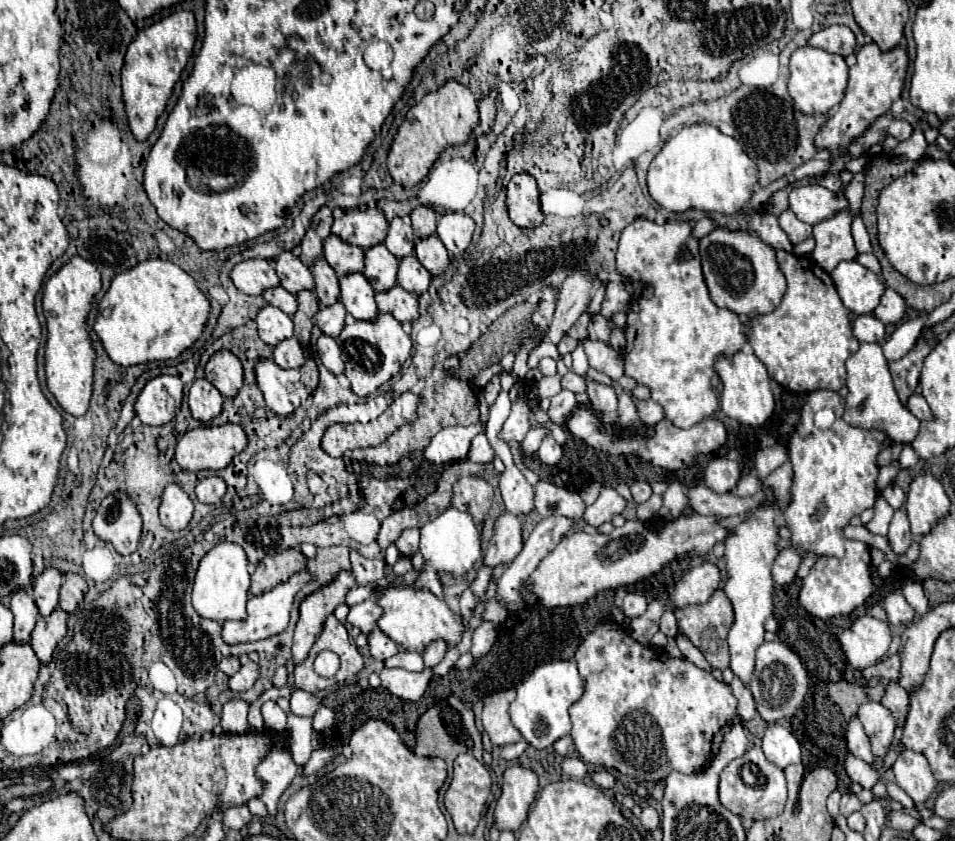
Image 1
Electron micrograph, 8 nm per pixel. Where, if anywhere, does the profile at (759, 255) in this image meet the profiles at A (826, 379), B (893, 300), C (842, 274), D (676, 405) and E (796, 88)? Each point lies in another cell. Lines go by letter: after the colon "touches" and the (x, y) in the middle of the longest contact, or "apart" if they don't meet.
A: touches (782, 296)
B: apart
C: apart
D: touches (707, 286)
E: apart

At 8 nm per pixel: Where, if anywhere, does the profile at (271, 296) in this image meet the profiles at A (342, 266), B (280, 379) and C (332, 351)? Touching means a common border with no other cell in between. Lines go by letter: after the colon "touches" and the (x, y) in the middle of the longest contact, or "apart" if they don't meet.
A: apart
B: apart
C: apart

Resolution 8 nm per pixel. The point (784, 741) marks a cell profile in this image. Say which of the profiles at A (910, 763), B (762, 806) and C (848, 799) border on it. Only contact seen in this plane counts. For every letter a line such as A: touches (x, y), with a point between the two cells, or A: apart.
A: apart
B: touches (767, 758)
C: apart

